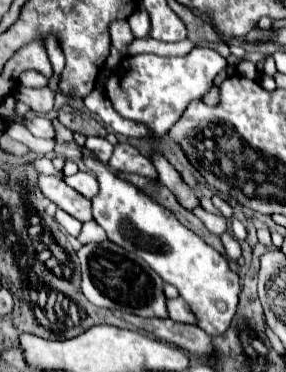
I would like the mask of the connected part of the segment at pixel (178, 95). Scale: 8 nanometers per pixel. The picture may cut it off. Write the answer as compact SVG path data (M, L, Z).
M196 47L192 49L188 55L184 57L158 57L158 55L134 55L134 57L124 57L118 67L114 69L114 73L110 75L110 79L106 81L106 95L108 99L114 103L114 109L120 111L120 115L126 115L128 119L134 121L142 121L146 123L152 131L154 137L162 137L182 115L182 111L186 109L186 105L196 99L196 97L204 97L210 89L212 89L212 81L214 77L224 71L228 67L228 61L214 49L210 47Z

